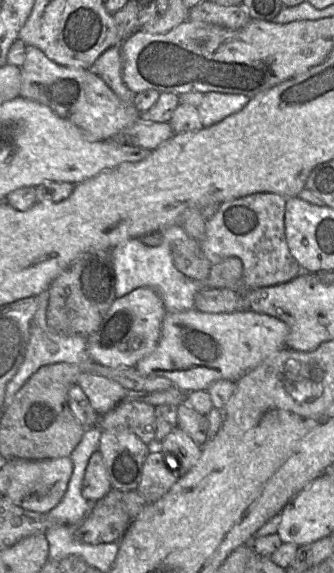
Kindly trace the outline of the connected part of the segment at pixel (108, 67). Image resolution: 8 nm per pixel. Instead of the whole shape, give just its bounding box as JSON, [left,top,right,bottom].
[89,44,135,102]

